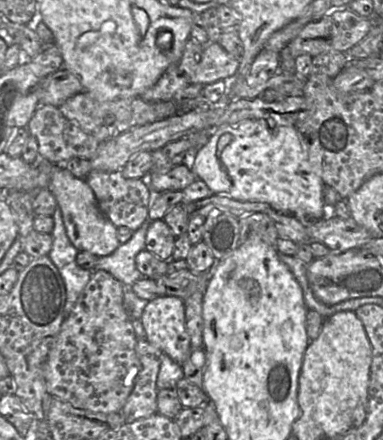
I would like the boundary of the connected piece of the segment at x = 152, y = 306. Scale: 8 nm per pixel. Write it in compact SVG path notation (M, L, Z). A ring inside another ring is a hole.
M159 296L148 301L139 320L139 332L149 343L182 365L191 347L185 325L184 300Z

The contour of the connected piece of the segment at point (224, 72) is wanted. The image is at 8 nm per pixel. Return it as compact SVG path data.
M207 43L190 84L207 85L230 81L237 74L240 60L228 54L218 43Z

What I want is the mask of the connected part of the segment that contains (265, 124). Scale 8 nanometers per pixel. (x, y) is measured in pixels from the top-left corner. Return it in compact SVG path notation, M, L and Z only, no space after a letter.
M264 119L221 125L195 154L190 169L215 195L264 202L301 221L316 221L330 214L323 198L325 185L314 172L295 126L279 126Z

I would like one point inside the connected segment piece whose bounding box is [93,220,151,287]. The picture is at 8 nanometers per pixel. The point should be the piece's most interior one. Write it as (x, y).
(121, 264)

